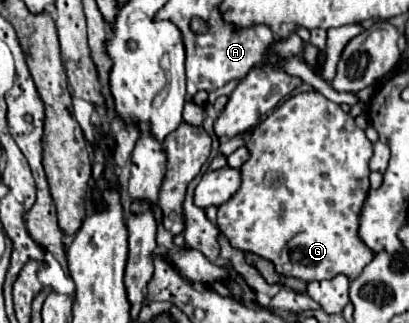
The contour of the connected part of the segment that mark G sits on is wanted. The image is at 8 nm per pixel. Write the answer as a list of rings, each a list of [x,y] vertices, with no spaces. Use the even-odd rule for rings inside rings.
[[[318,91],[298,93],[276,107],[252,131],[246,149],[250,157],[240,167],[242,185],[230,201],[218,207],[220,233],[228,237],[234,249],[268,259],[280,275],[304,281],[346,275],[354,281],[374,255],[362,239],[358,239],[358,211],[370,189],[368,161],[372,157],[372,143],[356,125],[354,117],[344,113],[340,105],[328,101]]]

